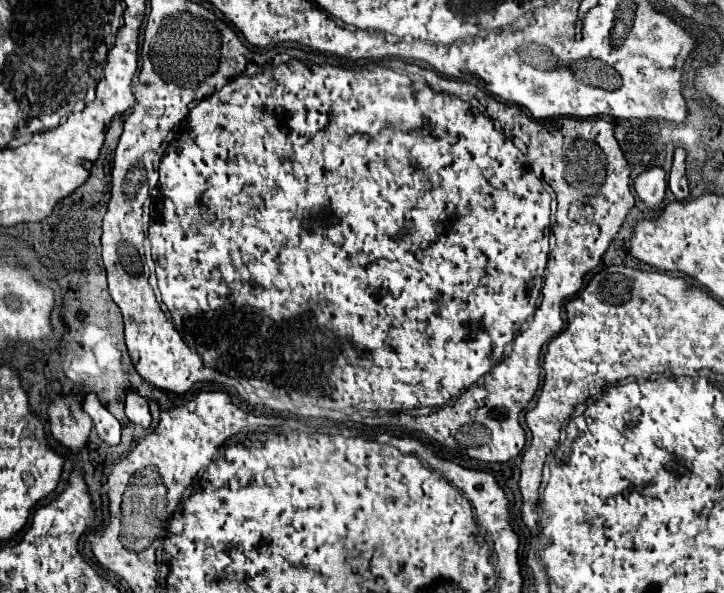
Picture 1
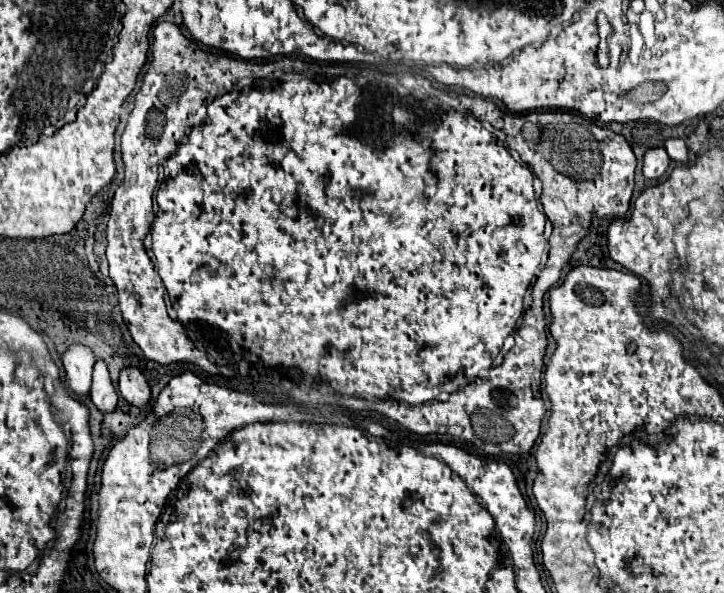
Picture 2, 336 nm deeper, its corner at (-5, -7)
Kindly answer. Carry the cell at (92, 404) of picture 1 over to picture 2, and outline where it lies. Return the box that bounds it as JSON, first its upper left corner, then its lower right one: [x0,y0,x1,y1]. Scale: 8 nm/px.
[90,360,118,414]

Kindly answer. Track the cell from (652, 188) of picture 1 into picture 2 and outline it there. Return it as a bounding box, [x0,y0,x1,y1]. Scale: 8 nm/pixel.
[644,148,670,180]

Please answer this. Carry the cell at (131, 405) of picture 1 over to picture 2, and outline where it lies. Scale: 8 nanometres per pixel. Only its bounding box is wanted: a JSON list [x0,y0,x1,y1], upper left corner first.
[120,368,150,408]

